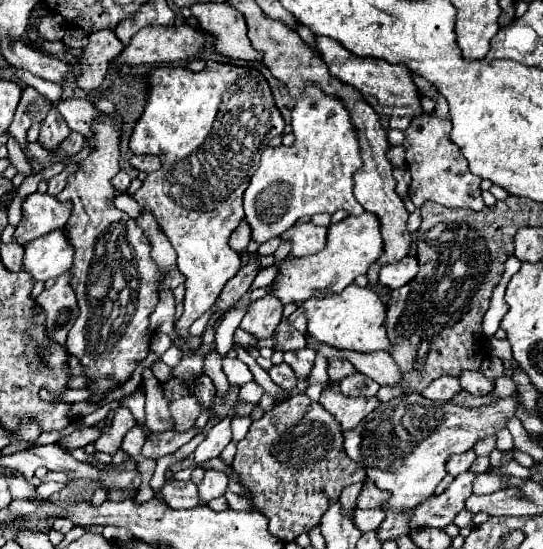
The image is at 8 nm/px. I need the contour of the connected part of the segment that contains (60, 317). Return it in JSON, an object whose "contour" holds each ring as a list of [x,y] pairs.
{"contour":[[[70,273],[60,275],[56,285],[42,291],[42,295],[36,299],[36,303],[46,315],[46,335],[58,345],[64,345],[64,339],[78,317],[76,295],[68,285],[70,277]]]}

